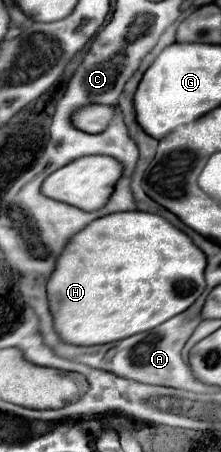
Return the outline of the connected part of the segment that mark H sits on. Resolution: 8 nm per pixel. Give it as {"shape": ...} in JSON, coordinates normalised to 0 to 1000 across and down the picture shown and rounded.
{"shape":[[[552,467],[452,480],[308,533],[217,613],[208,653],[244,706],[244,732],[317,763],[462,763],[679,732],[842,688],[905,657],[923,644],[923,586],[923,560],[869,542],[869,529],[724,476]]]}

